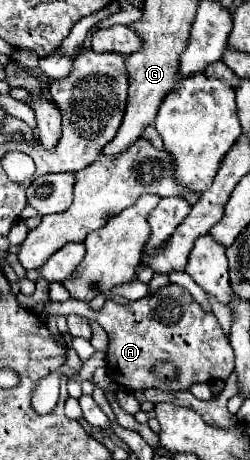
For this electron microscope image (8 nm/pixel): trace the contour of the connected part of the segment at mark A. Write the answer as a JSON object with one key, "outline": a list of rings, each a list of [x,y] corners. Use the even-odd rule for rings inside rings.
{"outline":[[[167,284],[155,294],[149,294],[137,302],[119,304],[107,300],[101,310],[93,310],[87,302],[71,298],[61,304],[47,302],[45,312],[49,316],[79,314],[103,326],[109,334],[107,374],[127,390],[189,390],[189,386],[195,382],[227,380],[233,372],[233,350],[229,340],[221,332],[217,318],[203,312],[191,298],[191,294],[177,284]],[[159,362],[173,364],[177,370],[175,376],[159,378],[153,370]]]}

